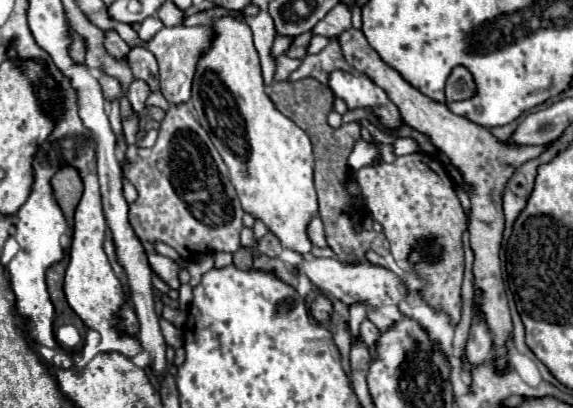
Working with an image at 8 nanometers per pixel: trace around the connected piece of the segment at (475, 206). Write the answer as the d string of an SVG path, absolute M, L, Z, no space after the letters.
M347 30L339 36L339 44L343 48L345 60L361 74L365 74L369 80L373 80L379 88L383 88L389 96L389 100L399 108L401 118L405 124L411 128L427 134L431 142L441 150L453 166L457 166L463 174L463 180L471 184L471 190L467 192L471 198L471 216L469 216L469 236L471 236L471 248L475 252L475 266L473 266L473 284L475 288L481 288L485 292L485 316L489 316L489 330L493 332L493 342L495 342L495 360L497 366L503 368L507 364L507 348L505 348L505 338L511 334L513 324L509 316L509 306L505 298L505 288L503 288L503 278L501 278L501 262L499 262L499 250L501 250L501 238L503 238L503 228L505 228L505 214L503 214L503 190L511 174L525 164L527 160L537 158L541 152L549 148L549 144L543 146L521 146L513 142L501 142L497 140L489 128L479 126L463 116L457 116L449 112L445 104L435 104L429 100L425 94L417 92L411 84L405 84L401 80L399 72L387 66L379 54L369 46L367 38L363 36L361 30Z

